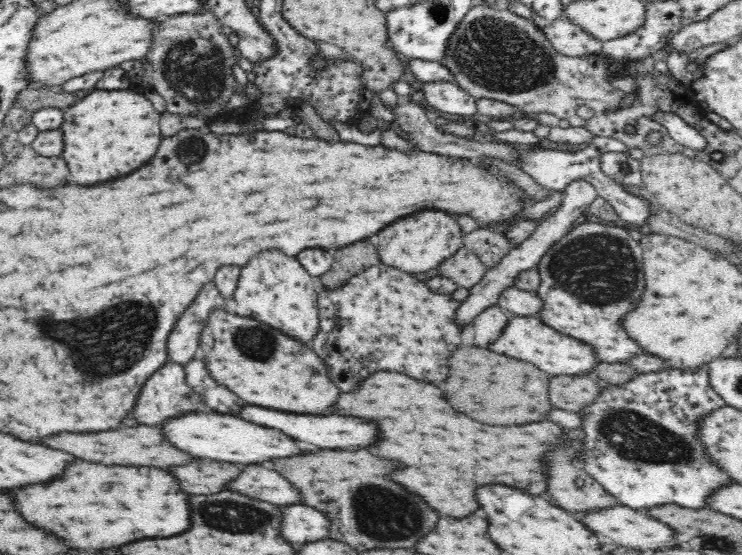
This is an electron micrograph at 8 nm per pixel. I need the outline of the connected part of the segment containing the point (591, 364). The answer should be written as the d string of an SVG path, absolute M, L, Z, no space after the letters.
M516 315L511 317L508 326L504 328L504 332L500 336L500 340L496 340L496 344L494 344L494 352L510 354L512 358L520 358L520 360L528 360L552 376L592 375L602 363L599 356L596 355L594 346L557 331L535 316L522 318Z

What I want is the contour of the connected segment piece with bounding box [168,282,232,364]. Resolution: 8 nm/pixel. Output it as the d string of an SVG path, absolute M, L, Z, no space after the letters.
M210 282L206 284L198 298L190 303L180 316L176 326L168 336L168 358L170 361L186 364L196 356L200 348L200 336L210 322L212 310L232 311L231 301L227 301L220 290Z

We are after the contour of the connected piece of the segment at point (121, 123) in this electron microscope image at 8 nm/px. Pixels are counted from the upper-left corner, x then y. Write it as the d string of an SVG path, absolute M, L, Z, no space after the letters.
M128 89L96 90L94 94L80 100L76 106L65 110L68 110L64 114L66 120L60 126L66 138L62 158L68 162L72 182L80 186L94 186L108 180L124 178L150 162L158 152L162 140L160 114L143 95Z

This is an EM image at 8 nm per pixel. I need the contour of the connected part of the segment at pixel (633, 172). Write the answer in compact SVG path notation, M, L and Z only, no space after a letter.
M626 150L607 152L606 154L603 154L602 158L600 158L600 169L607 177L620 180L619 183L640 184L643 182L641 162L634 160L634 158L631 158Z

